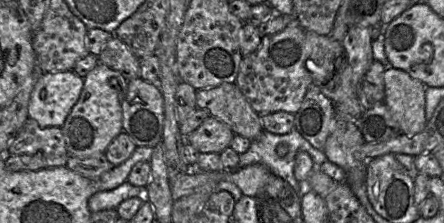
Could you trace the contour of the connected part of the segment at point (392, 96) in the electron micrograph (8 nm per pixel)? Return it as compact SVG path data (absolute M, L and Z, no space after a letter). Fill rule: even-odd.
M389 63L384 72L385 99L393 120L406 135L421 132L427 123L425 114L426 86L407 72Z

